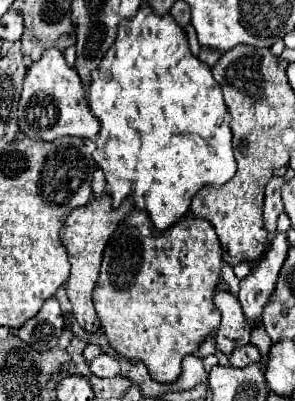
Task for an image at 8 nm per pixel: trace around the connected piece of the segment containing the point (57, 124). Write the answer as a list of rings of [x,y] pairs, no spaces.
[[[45,52],[39,62],[33,62],[27,70],[19,108],[17,108],[19,130],[33,138],[51,142],[59,136],[81,136],[81,138],[95,138],[99,132],[99,120],[87,104],[85,88],[81,84],[79,74],[67,66],[61,52]]]

